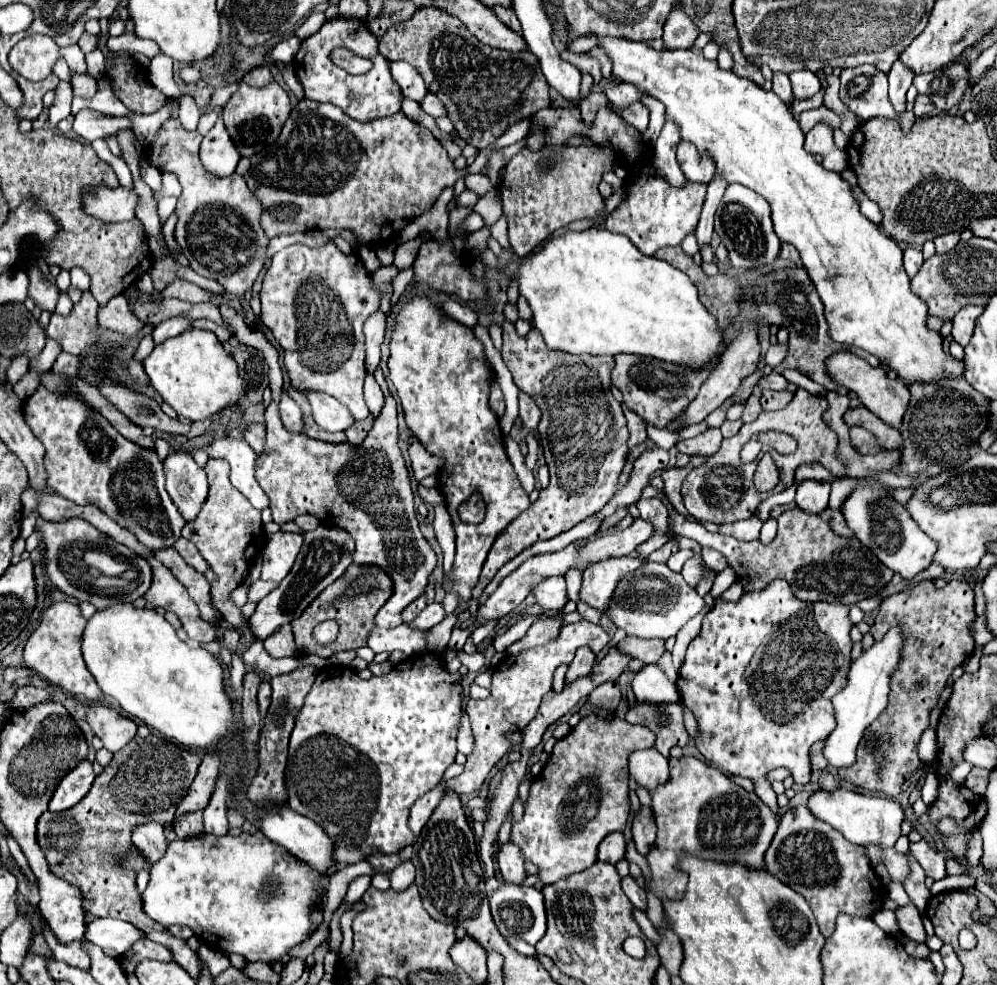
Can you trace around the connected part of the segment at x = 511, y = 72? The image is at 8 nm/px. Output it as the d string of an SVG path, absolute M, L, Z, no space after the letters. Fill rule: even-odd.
M423 7L417 9L411 19L393 23L379 39L379 53L389 61L407 61L409 65L413 65L425 79L429 91L437 95L439 101L447 107L449 119L455 125L455 133L465 143L475 145L479 149L493 145L495 139L501 137L513 123L535 115L539 109L551 105L549 83L541 73L539 61L535 59L535 55L531 55L531 51L513 53L503 49L491 49L489 45L481 43L475 35L471 35L465 23L439 9Z

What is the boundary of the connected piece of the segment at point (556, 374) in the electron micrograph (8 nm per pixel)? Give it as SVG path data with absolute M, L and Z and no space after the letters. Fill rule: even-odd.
M507 319L503 323L501 355L513 373L515 385L529 393L541 409L537 433L551 471L551 483L547 489L539 491L539 499L531 503L515 523L509 523L499 533L487 555L473 597L479 597L495 573L523 549L569 531L597 513L615 495L629 449L627 421L619 401L611 393L611 371L615 365L611 355L571 355L553 351L545 345L535 327L525 337L519 337L515 325Z

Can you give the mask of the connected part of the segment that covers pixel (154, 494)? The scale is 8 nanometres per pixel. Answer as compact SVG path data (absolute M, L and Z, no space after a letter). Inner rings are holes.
M39 385L37 391L23 401L23 417L47 449L47 481L55 493L77 505L97 505L155 551L171 547L181 537L185 519L165 491L163 463L153 449L143 449L125 439L81 397L71 393L55 395L45 385Z

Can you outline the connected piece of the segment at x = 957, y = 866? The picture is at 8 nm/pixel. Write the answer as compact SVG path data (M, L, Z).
M949 857L947 859L947 875L965 875L967 873L967 863L957 859L957 857Z

